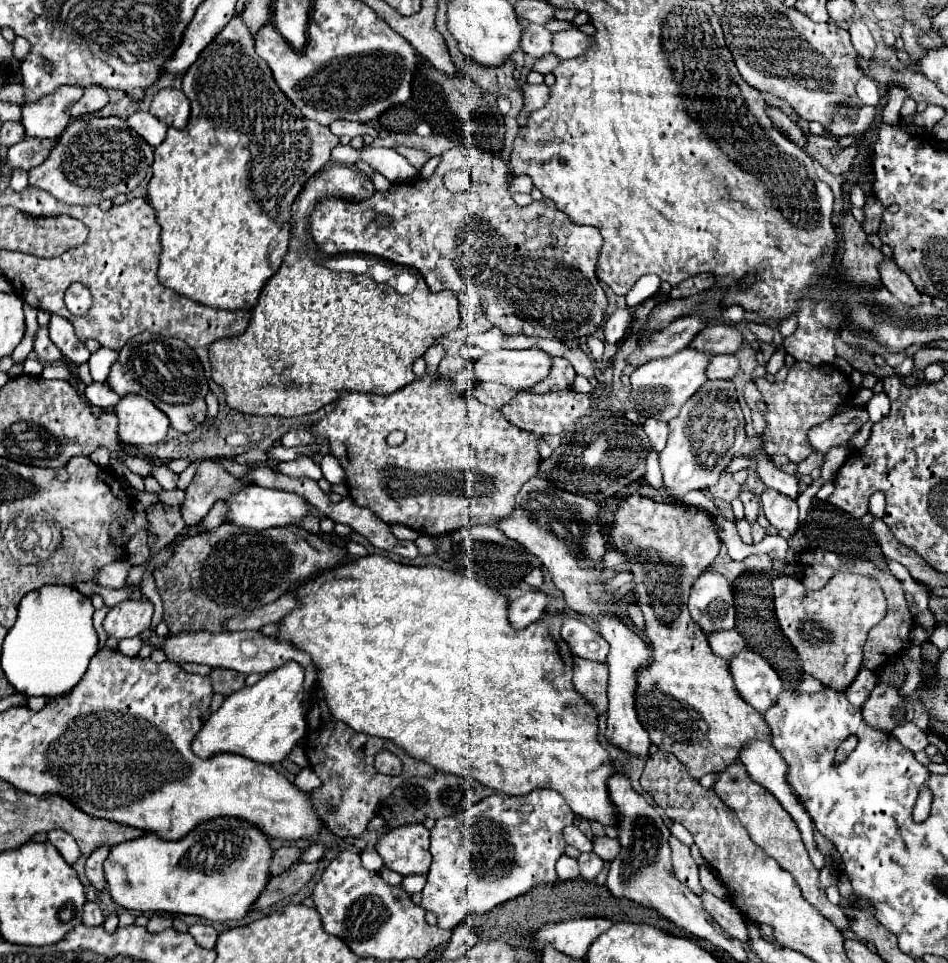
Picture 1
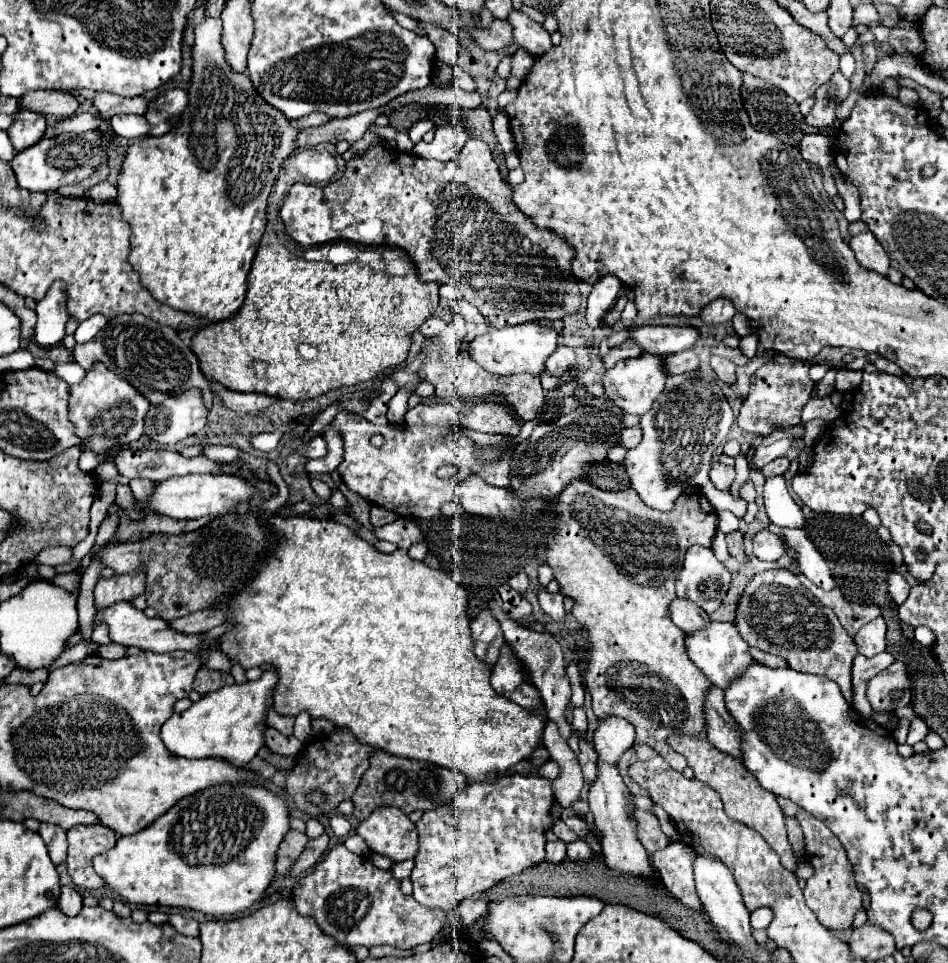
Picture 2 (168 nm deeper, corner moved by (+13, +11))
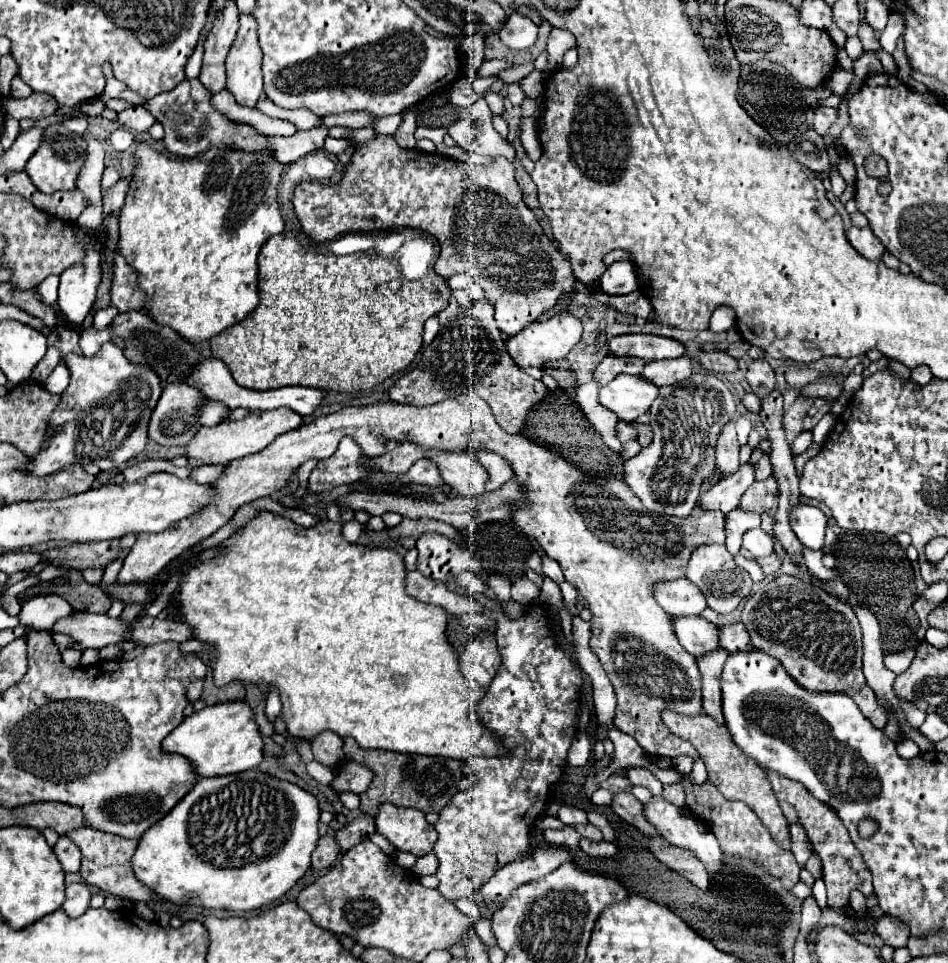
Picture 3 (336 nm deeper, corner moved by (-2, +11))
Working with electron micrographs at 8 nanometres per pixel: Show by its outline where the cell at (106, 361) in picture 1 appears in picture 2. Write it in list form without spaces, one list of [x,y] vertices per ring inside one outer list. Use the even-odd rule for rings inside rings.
[[[92,316],[88,322],[82,322],[82,324],[78,326],[76,334],[74,334],[76,342],[78,342],[78,344],[90,342],[90,340],[100,332],[100,328],[104,328],[106,322],[108,322],[108,320],[106,320],[104,316]]]

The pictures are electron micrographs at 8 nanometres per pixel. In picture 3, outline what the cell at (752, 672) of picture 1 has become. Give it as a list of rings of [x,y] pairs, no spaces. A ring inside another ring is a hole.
[[[671,616],[675,636],[689,654],[705,654],[711,646],[719,646],[715,624],[701,616]]]

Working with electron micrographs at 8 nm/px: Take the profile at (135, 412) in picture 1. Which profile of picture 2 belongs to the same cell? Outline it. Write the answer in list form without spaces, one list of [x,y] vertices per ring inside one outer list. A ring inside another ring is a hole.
[[[96,362],[92,372],[78,386],[70,386],[70,418],[76,424],[76,434],[88,442],[84,450],[94,450],[98,456],[122,448],[138,440],[144,432],[144,416],[150,402],[128,382],[112,374],[102,362]]]

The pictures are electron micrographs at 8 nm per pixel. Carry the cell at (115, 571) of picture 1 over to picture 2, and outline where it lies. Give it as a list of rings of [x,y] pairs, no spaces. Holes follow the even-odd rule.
[[[58,546],[58,548],[42,550],[42,554],[40,554],[40,556],[36,556],[36,560],[34,560],[34,562],[36,562],[36,564],[48,564],[48,566],[70,564],[70,562],[72,562],[72,548]]]

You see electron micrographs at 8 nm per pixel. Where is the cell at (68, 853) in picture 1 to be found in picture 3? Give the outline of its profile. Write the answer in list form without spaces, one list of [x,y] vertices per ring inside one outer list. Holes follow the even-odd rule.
[[[59,836],[53,852],[59,858],[59,862],[61,862],[61,866],[63,866],[65,872],[79,872],[79,866],[81,866],[81,850],[75,844],[71,844],[67,840],[67,836]]]

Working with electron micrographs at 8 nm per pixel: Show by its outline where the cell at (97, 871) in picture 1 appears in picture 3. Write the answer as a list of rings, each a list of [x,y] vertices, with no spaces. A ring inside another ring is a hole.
[[[87,826],[79,828],[79,830],[71,830],[67,832],[67,838],[79,846],[83,858],[81,858],[81,878],[89,884],[89,886],[97,886],[99,890],[125,898],[125,900],[137,900],[137,902],[161,902],[161,898],[151,892],[147,886],[143,886],[131,868],[131,856],[137,850],[139,840],[133,838],[123,838],[123,836],[115,836],[115,834],[107,834],[107,832],[99,832],[99,830],[91,830]]]

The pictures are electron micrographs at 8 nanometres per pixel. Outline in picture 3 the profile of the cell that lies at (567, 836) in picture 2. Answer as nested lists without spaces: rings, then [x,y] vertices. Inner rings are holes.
[[[579,824],[579,826],[577,826],[577,830],[579,830],[579,834],[581,834],[583,838],[595,840],[595,842],[601,842],[601,840],[603,840],[601,830],[599,830],[597,826],[593,826],[593,824]]]

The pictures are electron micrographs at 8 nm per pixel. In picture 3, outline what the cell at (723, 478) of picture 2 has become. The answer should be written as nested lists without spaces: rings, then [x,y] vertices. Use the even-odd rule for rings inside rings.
[[[727,422],[723,430],[719,432],[717,444],[715,444],[715,458],[717,458],[717,470],[721,474],[733,474],[739,468],[739,442],[735,434],[735,424]]]

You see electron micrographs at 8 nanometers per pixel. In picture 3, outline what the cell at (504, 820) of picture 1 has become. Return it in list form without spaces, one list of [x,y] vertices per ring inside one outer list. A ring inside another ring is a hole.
[[[535,604],[531,606],[521,618],[513,620],[505,616],[501,610],[485,608],[483,614],[497,622],[495,640],[501,654],[501,666],[491,680],[483,700],[475,702],[471,706],[471,714],[487,728],[491,730],[497,740],[509,750],[509,754],[499,758],[471,758],[465,762],[465,774],[469,778],[479,778],[471,782],[471,788],[467,792],[457,792],[449,804],[439,812],[439,820],[435,824],[435,830],[439,832],[439,838],[435,842],[433,852],[439,858],[439,892],[447,896],[447,900],[457,900],[461,896],[469,896],[473,888],[479,888],[499,866],[505,866],[507,862],[519,860],[529,854],[529,830],[539,814],[545,810],[545,800],[549,796],[549,788],[553,782],[559,780],[565,764],[567,764],[567,752],[571,746],[575,730],[575,716],[579,708],[579,692],[583,686],[581,670],[573,664],[573,660],[557,646],[553,636],[547,628],[547,616],[545,608]]]

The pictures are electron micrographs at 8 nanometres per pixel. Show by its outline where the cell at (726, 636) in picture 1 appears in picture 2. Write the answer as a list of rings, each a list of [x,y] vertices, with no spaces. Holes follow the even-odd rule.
[[[676,598],[672,602],[670,614],[676,626],[680,626],[680,630],[684,630],[686,634],[694,634],[698,630],[704,630],[708,624],[712,624],[710,616],[704,610],[700,610],[694,602],[688,602],[682,598]]]

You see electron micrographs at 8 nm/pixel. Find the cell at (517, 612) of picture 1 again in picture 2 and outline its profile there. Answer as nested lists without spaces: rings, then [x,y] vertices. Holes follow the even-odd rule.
[[[490,608],[480,610],[480,614],[472,620],[470,624],[472,628],[472,638],[476,642],[476,656],[494,664],[498,660],[500,648],[506,644],[506,638],[502,634],[502,626],[500,622],[494,618]]]

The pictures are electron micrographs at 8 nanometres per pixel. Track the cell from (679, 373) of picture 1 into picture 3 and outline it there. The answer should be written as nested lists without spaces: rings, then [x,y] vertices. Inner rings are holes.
[[[619,374],[607,386],[599,390],[599,404],[617,414],[621,422],[635,422],[641,414],[651,408],[659,388],[651,382],[643,382],[639,376]]]

